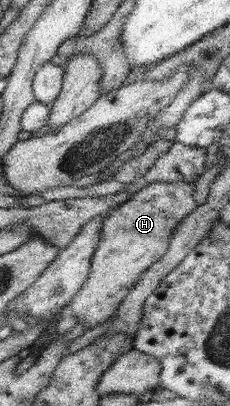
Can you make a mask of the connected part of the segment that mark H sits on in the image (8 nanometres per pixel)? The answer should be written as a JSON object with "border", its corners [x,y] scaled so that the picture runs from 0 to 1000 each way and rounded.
{"border":[[[678,446],[678,451],[652,451],[652,456],[617,461],[561,493],[509,507],[504,517],[487,517],[452,537],[443,581],[435,581],[435,596],[409,616],[404,645],[391,645],[391,672],[374,680],[365,700],[348,704],[348,714],[296,744],[287,768],[309,771],[383,810],[400,810],[409,800],[435,800],[470,781],[487,781],[522,744],[574,714],[574,704],[591,700],[609,680],[722,623],[748,576],[765,569],[774,552],[791,549],[800,534],[826,530],[861,510],[861,500],[839,488],[843,470],[843,448]]]}

